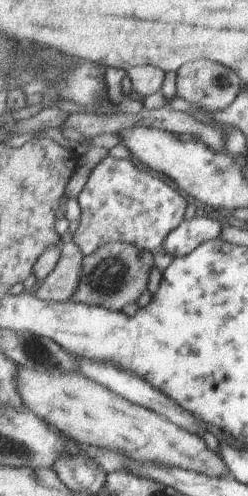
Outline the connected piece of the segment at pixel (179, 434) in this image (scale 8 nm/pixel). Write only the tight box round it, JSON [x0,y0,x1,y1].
[17,366,231,478]

